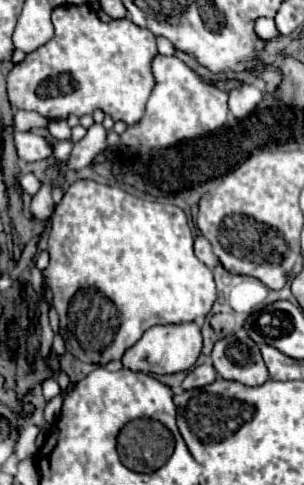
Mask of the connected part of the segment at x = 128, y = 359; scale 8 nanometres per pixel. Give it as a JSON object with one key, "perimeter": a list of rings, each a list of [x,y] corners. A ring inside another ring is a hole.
{"perimeter":[[[195,322],[191,324],[171,324],[171,326],[153,326],[149,328],[121,358],[123,366],[133,372],[145,372],[145,374],[175,374],[175,372],[187,372],[195,366],[199,354],[201,354],[201,330]]]}

